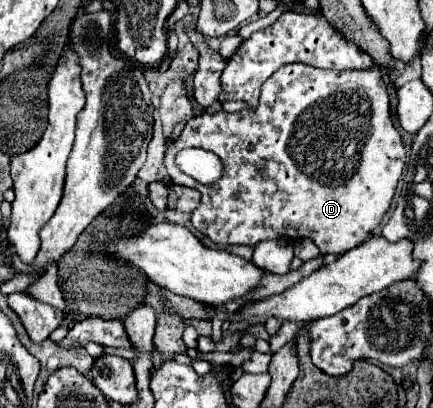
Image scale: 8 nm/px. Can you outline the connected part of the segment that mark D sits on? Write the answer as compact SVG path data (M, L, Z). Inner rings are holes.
M289 63L289 65L283 65L279 71L275 71L263 83L263 91L261 91L261 99L259 99L257 109L245 109L245 111L239 111L239 113L219 111L219 113L213 113L213 115L203 113L203 115L197 115L193 119L189 119L187 125L183 127L181 135L173 143L169 143L167 153L165 153L165 167L167 167L167 175L173 183L193 187L193 189L201 191L201 203L191 213L191 223L197 231L207 235L213 243L219 243L219 245L255 245L259 241L277 239L277 237L287 237L287 239L293 239L293 241L301 239L301 237L307 237L319 247L319 251L323 255L327 255L327 253L345 253L345 251L361 245L371 235L371 231L381 223L383 215L391 207L391 199L395 195L397 181L399 181L399 177L403 173L403 167L405 167L405 157L407 155L405 155L405 145L401 141L401 133L391 121L387 85L383 83L381 71L377 67L355 69L355 71L351 71L351 69L337 71L337 69L319 69L319 67L311 67L311 65L305 65L305 63ZM187 147L201 147L201 149L207 149L207 151L213 151L215 155L219 155L223 165L225 165L223 177L213 185L201 185L191 175L183 173L175 163L175 155L179 151L187 149Z

